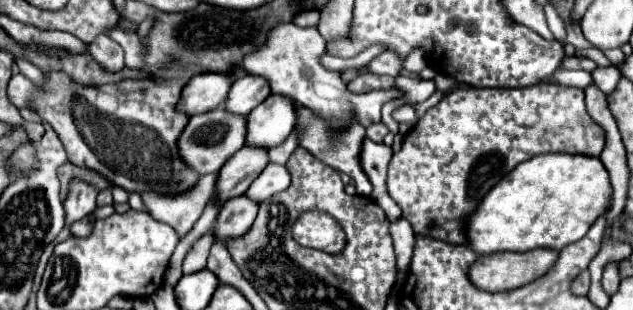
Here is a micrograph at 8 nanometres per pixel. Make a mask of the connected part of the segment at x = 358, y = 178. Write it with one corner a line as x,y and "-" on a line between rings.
299,108
299,122
297,122
297,128
299,128
299,144
303,148
307,148
311,154
315,154
315,158
319,158
321,162
325,162
327,166
339,170
339,172
345,172
347,176
353,178
355,182
355,188
357,188
357,194
359,196
369,196
373,186
369,182
369,178
363,174
363,168
361,168
361,144
365,140
365,128
359,126
359,124
351,124
345,132
333,132
331,128
327,128
319,116
315,116
311,110
307,108

